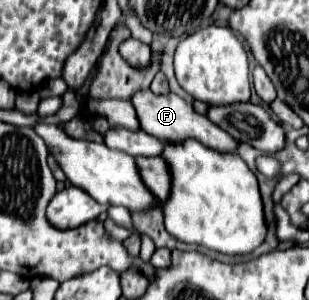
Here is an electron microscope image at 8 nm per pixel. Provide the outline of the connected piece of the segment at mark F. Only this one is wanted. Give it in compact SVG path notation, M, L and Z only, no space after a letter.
M140 90L136 94L132 94L130 98L134 110L136 110L136 116L138 116L138 122L142 126L144 132L160 138L162 142L182 142L184 138L194 138L198 142L202 142L204 146L212 148L212 150L220 150L220 152L236 152L236 146L238 142L228 136L222 128L218 128L216 124L212 124L206 116L200 116L198 112L194 112L192 104L184 102L182 98L178 98L176 94L152 94L152 90Z

